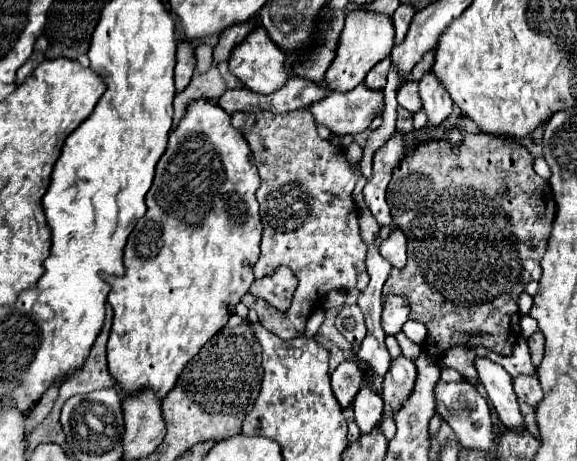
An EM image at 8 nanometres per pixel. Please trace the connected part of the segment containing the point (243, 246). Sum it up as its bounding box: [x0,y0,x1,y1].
[107,99,261,399]

